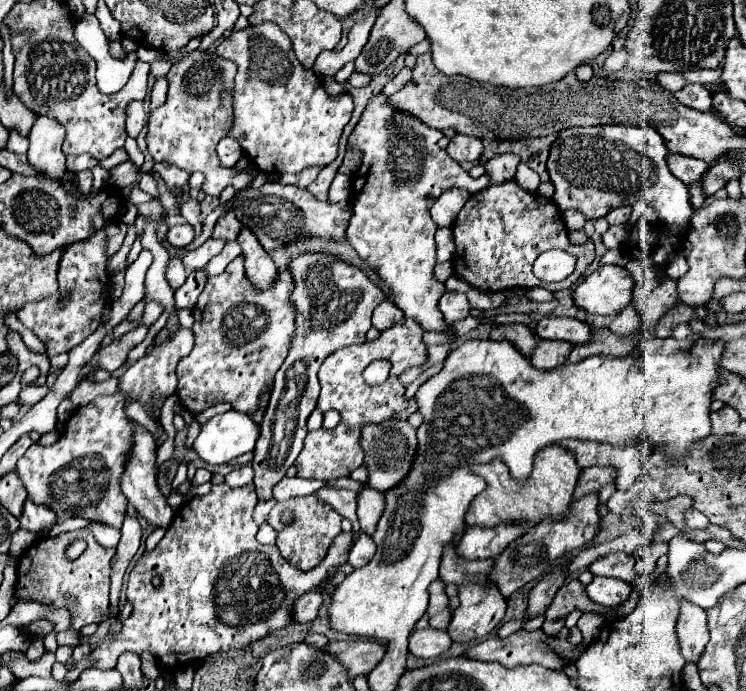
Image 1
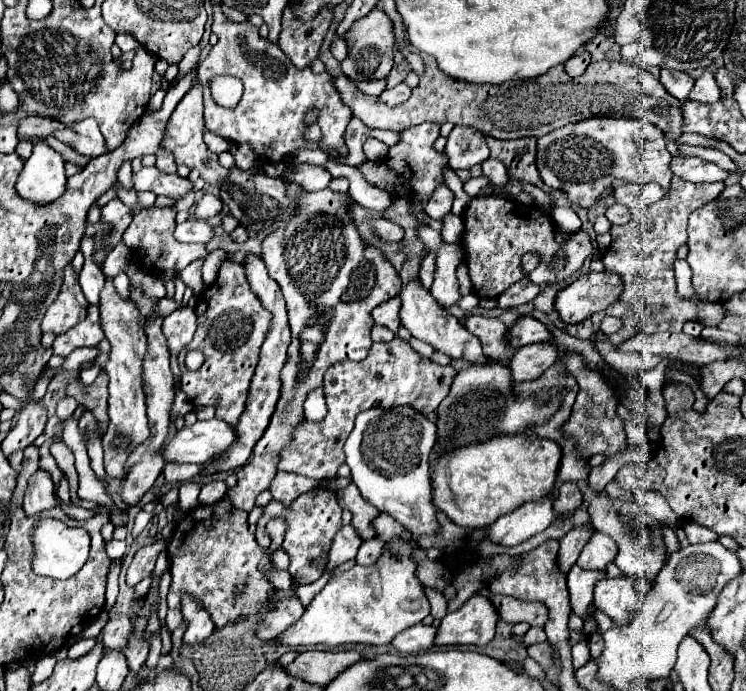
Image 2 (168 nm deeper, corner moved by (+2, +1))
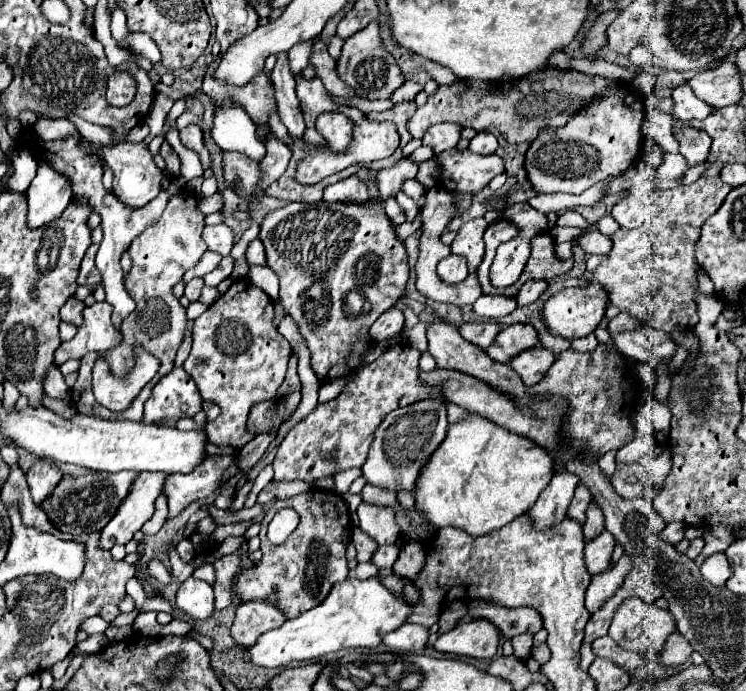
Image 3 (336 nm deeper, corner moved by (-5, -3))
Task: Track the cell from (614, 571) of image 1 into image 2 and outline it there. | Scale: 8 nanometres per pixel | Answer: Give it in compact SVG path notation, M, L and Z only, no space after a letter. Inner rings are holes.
M594 533L586 547L582 549L576 565L582 569L592 569L592 571L606 571L606 565L614 561L618 553L618 547L614 539L610 539L604 533Z

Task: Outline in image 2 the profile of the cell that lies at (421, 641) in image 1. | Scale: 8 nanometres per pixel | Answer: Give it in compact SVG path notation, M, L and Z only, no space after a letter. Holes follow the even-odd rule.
M412 625L408 627L404 633L396 635L396 639L392 641L392 645L398 649L398 653L402 655L414 655L414 653L424 653L434 645L434 637L436 637L436 627L434 625Z

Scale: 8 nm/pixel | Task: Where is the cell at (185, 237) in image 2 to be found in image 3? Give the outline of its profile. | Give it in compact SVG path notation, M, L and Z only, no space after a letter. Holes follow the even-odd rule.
M207 225L203 229L203 241L207 243L209 251L229 255L233 249L233 231L227 225Z

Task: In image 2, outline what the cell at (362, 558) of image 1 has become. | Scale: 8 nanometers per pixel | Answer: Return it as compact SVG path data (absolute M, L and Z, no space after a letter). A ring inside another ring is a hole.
M378 537L362 541L362 545L358 549L358 555L356 555L356 563L358 565L372 565L378 559L382 547L384 547L384 543Z

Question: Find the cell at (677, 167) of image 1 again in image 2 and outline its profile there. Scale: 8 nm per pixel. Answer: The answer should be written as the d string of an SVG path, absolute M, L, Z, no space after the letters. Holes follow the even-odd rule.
M672 141L668 143L668 151L672 155L670 169L680 179L696 183L696 181L724 181L728 177L728 173L724 169L716 167L714 163L702 161L700 157L686 157L686 155L682 155Z

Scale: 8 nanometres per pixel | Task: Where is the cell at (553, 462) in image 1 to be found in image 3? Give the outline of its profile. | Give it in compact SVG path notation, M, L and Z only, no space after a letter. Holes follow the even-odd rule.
M471 413L463 421L449 425L445 441L439 445L437 453L429 457L429 465L421 469L421 477L417 477L415 489L415 509L423 513L423 519L437 529L451 525L467 531L473 537L485 535L495 529L501 529L503 525L511 523L515 517L527 513L533 507L539 493L549 485L553 477L551 467L551 455L535 441L511 433L483 415Z

